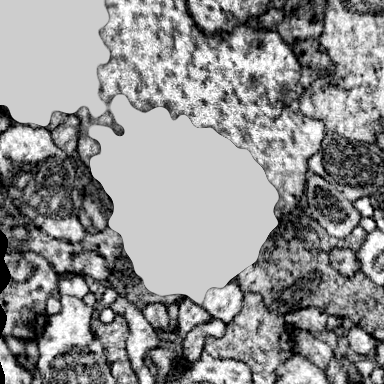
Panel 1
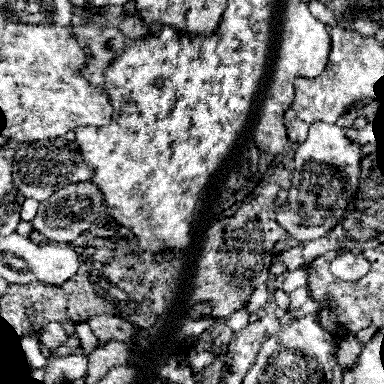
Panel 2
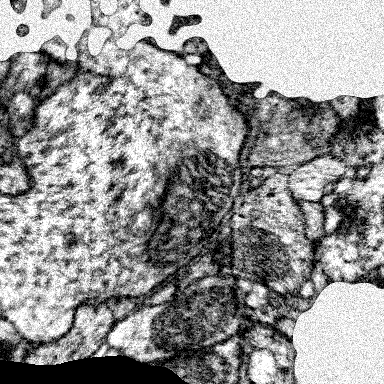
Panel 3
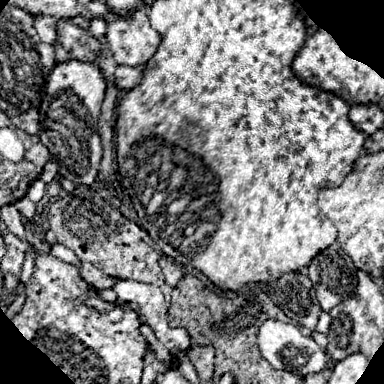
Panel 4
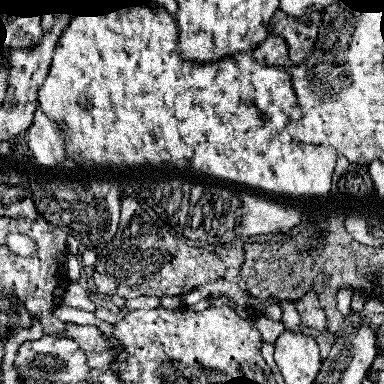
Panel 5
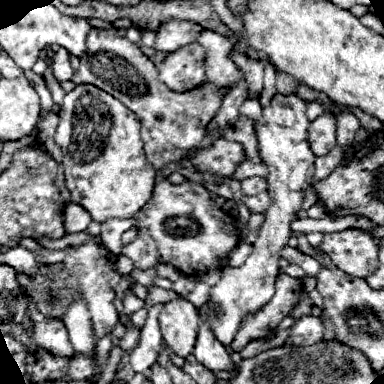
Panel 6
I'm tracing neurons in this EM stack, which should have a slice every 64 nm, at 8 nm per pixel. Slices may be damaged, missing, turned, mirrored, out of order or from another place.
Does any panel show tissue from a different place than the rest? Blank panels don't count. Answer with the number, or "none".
6

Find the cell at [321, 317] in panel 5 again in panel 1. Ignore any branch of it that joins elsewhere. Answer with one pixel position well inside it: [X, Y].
[309, 319]

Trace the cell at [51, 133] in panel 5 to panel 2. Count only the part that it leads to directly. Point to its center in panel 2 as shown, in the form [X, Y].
[355, 70]

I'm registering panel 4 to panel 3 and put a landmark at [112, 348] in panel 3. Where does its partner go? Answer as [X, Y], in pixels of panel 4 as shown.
[90, 43]

